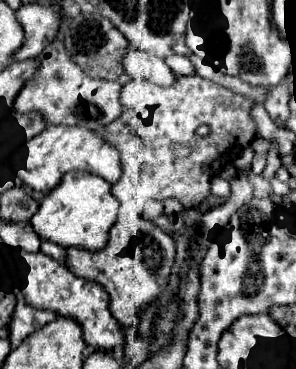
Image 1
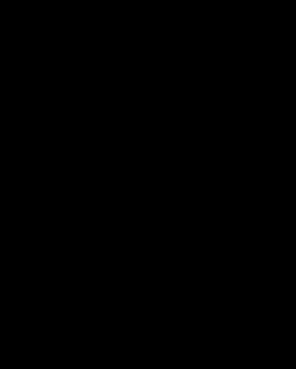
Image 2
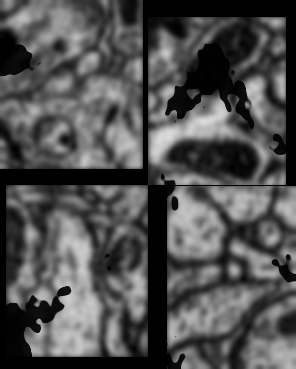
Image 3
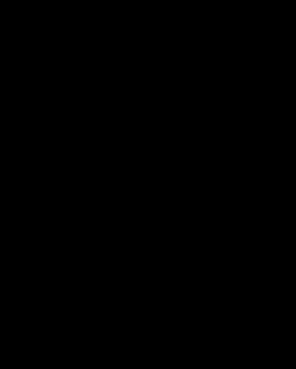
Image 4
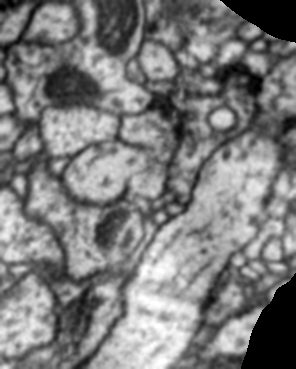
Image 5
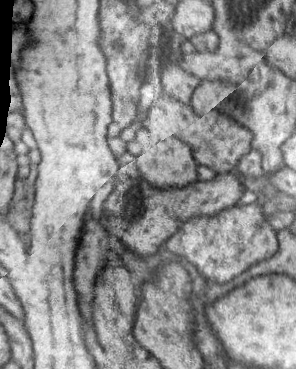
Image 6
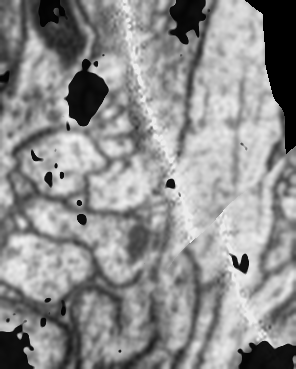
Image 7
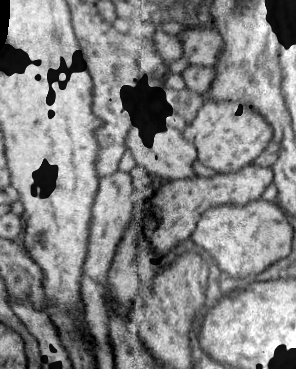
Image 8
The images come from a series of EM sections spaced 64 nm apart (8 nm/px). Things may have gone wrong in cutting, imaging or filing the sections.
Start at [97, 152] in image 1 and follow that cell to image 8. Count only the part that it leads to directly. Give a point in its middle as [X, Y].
[228, 138]

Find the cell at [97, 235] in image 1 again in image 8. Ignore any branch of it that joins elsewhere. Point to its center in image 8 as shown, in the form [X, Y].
[162, 152]

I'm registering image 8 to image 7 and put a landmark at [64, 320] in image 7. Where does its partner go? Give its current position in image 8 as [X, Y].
[217, 302]

